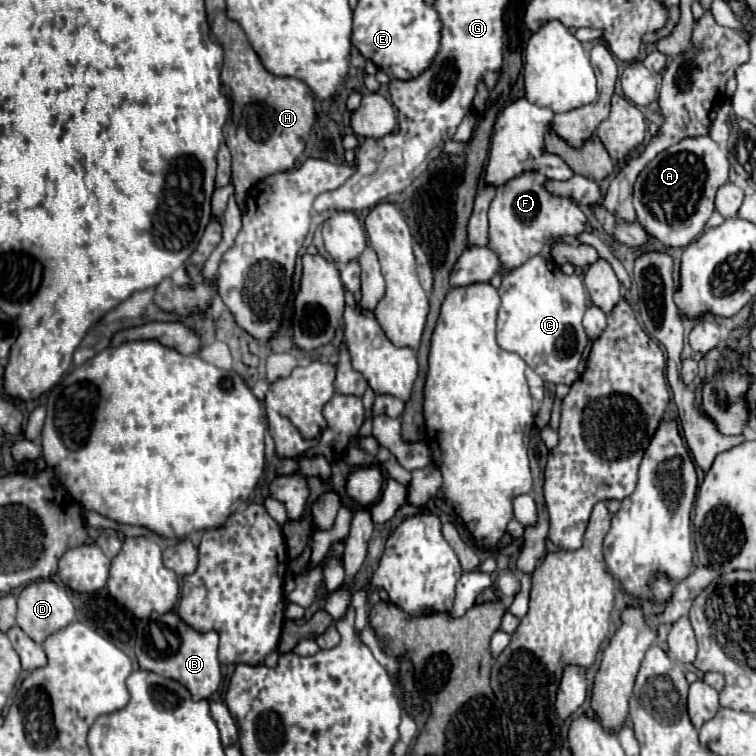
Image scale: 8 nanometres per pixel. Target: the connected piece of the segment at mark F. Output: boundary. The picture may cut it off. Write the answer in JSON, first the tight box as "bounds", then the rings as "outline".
{"bounds":[490,172,584,268],"outline":[[[524,172],[522,176],[508,180],[498,186],[498,194],[490,204],[490,248],[498,252],[504,268],[516,268],[528,258],[542,252],[546,244],[558,240],[566,234],[584,232],[584,212],[566,198],[556,198],[544,188],[546,176],[538,172]]]}

